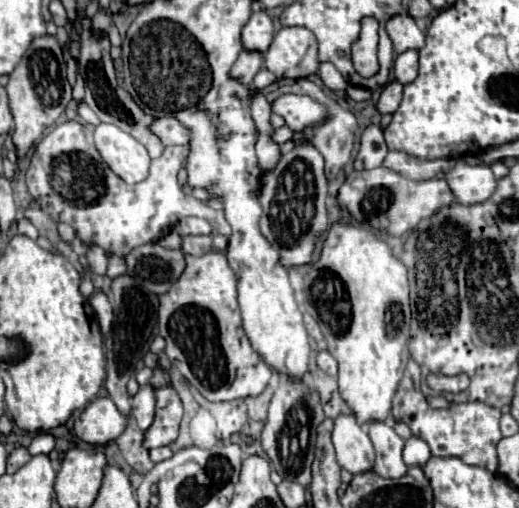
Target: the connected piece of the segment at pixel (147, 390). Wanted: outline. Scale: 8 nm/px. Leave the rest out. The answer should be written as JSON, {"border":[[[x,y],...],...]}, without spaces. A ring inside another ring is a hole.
{"border":[[[142,385],[140,391],[132,397],[132,417],[142,431],[146,431],[154,421],[154,405],[156,397],[152,385]]]}

